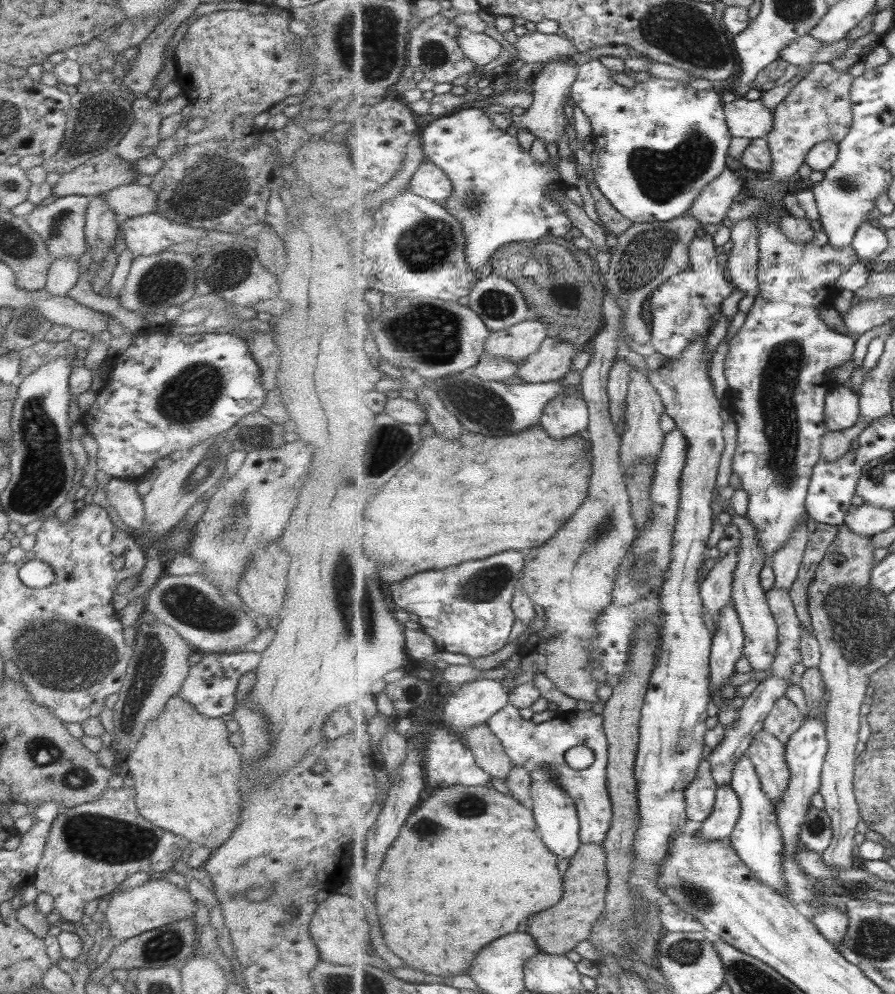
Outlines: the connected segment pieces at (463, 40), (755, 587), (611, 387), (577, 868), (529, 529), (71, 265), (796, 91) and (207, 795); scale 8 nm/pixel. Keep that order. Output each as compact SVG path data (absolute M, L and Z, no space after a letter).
M465 28L460 32L459 42L464 53L475 61L478 69L499 58L503 52L503 46L491 36L473 33Z
M735 515L733 525L739 528L741 534L739 562L734 572L735 582L732 597L746 634L744 655L749 658L754 670L761 670L767 673L773 659L776 659L780 634L776 617L773 616L770 609L766 590L763 588L760 577L761 571L768 562L766 560L766 550L761 546L761 539L758 539L758 528L749 517L746 515Z
M619 360L613 365L608 380L608 393L610 394L610 412L620 435L625 433L625 414L627 410L628 392L631 384L631 373L634 365L629 361Z
M582 844L578 853L569 860L569 866L564 875L564 895L559 904L553 908L539 912L531 918L531 934L537 939L543 953L565 956L569 950L576 950L576 946L588 940L596 922L604 914L606 896L609 886L608 854L601 844Z
M539 424L521 432L504 433L501 438L466 431L458 439L451 440L435 433L425 438L424 442L423 448L417 450L413 454L413 458L409 460L409 464L405 468L401 468L399 474L383 486L383 492L379 496L375 496L367 508L367 518L365 518L367 556L369 556L369 560L373 560L379 566L379 576L381 576L381 580L385 580L383 583L387 587L410 576L415 576L417 572L454 567L457 564L469 562L469 560L483 560L495 556L499 552L507 552L507 550L526 553L530 549L542 547L572 519L577 509L581 508L581 504L588 499L589 486L594 475L594 458L592 458L592 443L588 441L586 435L581 433L558 439L551 436L546 428Z
M53 258L47 269L44 290L53 296L65 296L75 286L78 275L75 258Z
M819 63L810 70L810 73L799 84L796 84L789 96L786 96L785 100L775 107L776 123L766 137L774 158L773 168L769 170L769 178L773 182L785 186L791 176L795 176L799 172L799 168L806 163L807 155L816 144L826 140L840 143L849 134L854 121L851 102L853 83L854 77L847 71L840 71L831 63Z
M175 695L173 698L169 698L163 706L163 710L159 712L157 718L149 720L141 732L141 738L135 744L134 750L131 751L126 760L127 764L127 775L132 778L134 782L134 803L136 804L137 813L144 819L147 820L150 824L165 830L166 832L171 832L173 835L182 836L186 838L193 846L206 846L211 850L215 850L222 842L225 842L233 833L235 826L239 824L239 808L241 806L241 796L238 791L238 782L240 780L240 767L241 759L239 750L234 749L231 744L228 742L228 732L225 727L226 718L207 718L201 716L195 712L195 708L183 698Z

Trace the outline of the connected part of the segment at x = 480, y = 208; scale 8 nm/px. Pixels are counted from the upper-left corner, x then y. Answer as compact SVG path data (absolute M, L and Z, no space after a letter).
M470 107L431 121L421 132L421 145L428 160L442 168L453 181L453 194L443 203L443 208L463 224L467 236L467 264L473 272L480 274L489 258L509 242L539 240L547 234L563 237L573 230L573 221L565 214L560 201L568 190L567 184L561 181L559 168L553 168L547 161L535 160L530 151L523 150L515 136L500 130L485 109Z

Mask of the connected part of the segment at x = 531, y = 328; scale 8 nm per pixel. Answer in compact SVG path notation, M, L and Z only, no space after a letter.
M532 316L505 330L492 331L485 341L485 355L504 356L507 360L522 364L529 356L540 352L546 339L547 324Z

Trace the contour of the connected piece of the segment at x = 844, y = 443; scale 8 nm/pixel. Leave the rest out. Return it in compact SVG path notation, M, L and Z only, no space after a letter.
M861 418L859 422L853 426L853 428L846 428L839 432L831 432L828 430L825 433L823 444L822 444L822 458L829 462L835 462L842 456L845 456L851 448L853 443L857 442L861 433L869 426L868 422L865 422Z

